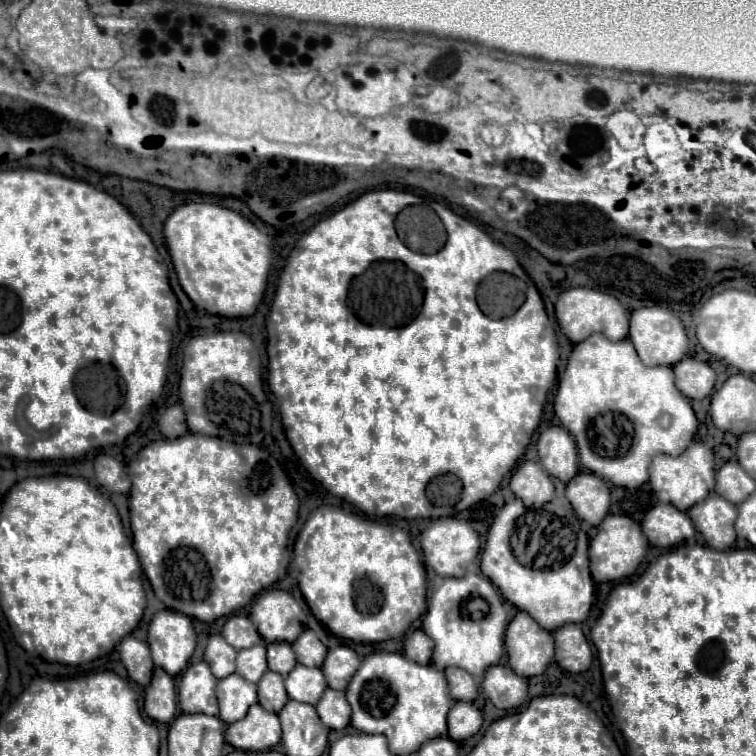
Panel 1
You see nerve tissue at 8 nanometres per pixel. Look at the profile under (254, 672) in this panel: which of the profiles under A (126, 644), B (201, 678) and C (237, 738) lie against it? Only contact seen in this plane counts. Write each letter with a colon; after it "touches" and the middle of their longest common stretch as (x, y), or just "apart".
A: apart
B: apart
C: apart

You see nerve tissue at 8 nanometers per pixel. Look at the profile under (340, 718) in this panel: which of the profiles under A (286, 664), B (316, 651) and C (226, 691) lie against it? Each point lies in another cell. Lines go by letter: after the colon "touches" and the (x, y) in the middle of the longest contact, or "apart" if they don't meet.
A: apart
B: apart
C: apart

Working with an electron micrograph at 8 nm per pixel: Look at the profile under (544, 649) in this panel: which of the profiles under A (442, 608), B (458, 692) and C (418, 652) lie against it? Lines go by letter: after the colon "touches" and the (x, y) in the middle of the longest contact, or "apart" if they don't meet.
A: touches (504, 637)
B: apart
C: apart

